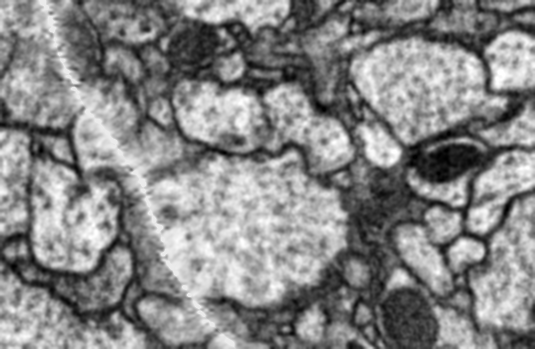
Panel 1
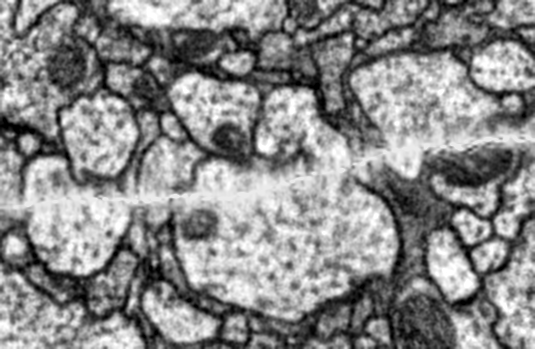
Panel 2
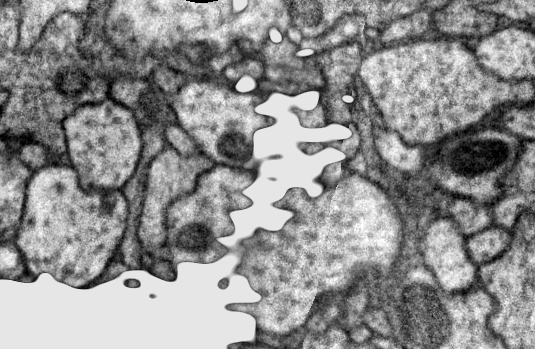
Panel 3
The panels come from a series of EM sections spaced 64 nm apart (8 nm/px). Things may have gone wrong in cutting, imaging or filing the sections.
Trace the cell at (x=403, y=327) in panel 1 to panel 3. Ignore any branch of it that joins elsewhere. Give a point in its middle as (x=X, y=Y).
(x=438, y=327)

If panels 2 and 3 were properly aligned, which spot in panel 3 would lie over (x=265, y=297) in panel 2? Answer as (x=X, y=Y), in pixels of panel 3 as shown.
(x=256, y=309)

